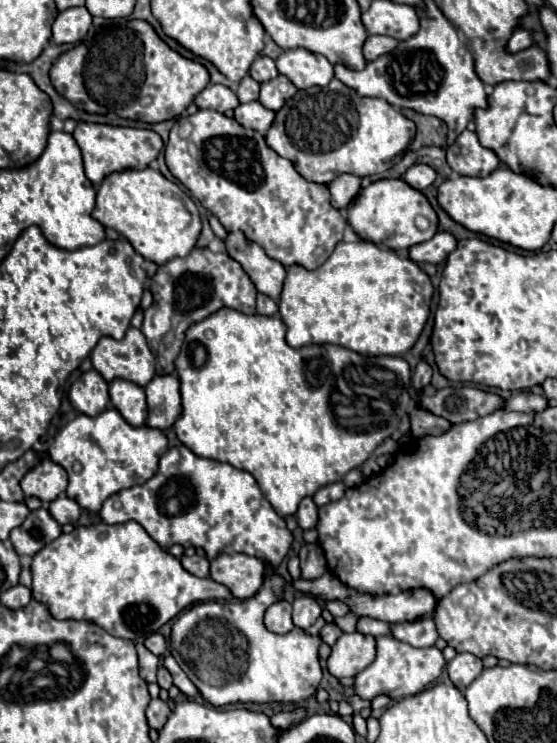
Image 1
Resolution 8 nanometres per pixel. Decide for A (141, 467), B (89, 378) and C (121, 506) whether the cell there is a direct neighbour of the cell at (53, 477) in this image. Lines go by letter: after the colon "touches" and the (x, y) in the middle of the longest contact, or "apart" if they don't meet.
A: touches (62, 467)
B: apart
C: apart

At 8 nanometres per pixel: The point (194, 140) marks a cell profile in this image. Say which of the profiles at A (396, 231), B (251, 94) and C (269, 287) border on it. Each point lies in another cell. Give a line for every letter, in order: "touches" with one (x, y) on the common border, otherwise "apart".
A: touches (346, 220)
B: apart
C: touches (260, 247)

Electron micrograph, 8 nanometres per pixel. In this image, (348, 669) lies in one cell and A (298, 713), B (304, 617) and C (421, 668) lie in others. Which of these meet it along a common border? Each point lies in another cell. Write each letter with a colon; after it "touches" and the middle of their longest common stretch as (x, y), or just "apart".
A: apart
B: apart
C: touches (371, 661)

